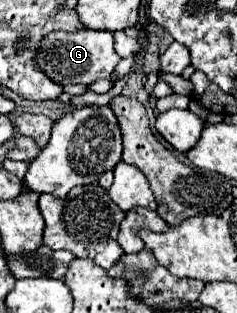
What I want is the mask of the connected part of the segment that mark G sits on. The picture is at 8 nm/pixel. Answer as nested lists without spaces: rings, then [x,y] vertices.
[[[81,29],[77,33],[65,33],[65,31],[49,33],[43,41],[39,41],[37,61],[41,69],[45,69],[45,75],[57,81],[59,85],[69,85],[69,83],[91,85],[97,79],[109,77],[115,65],[121,61],[121,57],[115,51],[113,33]]]

